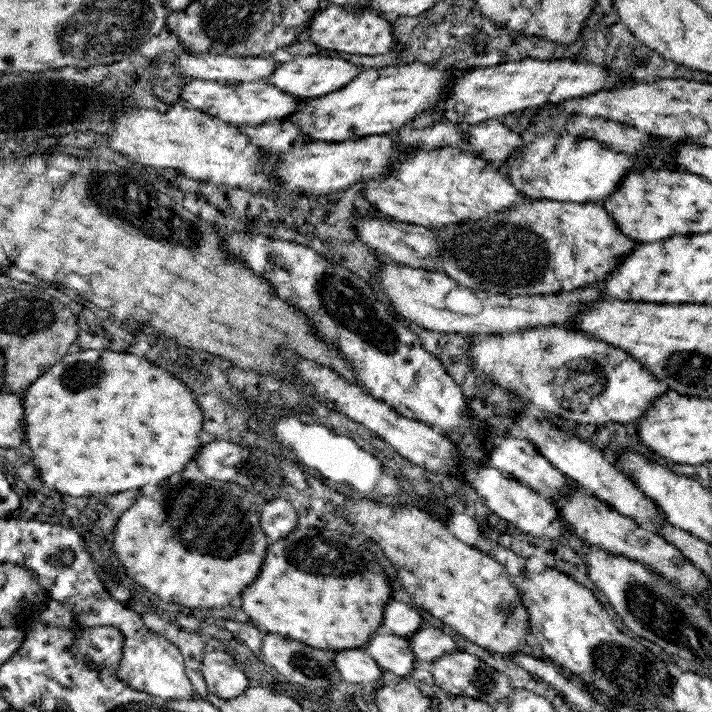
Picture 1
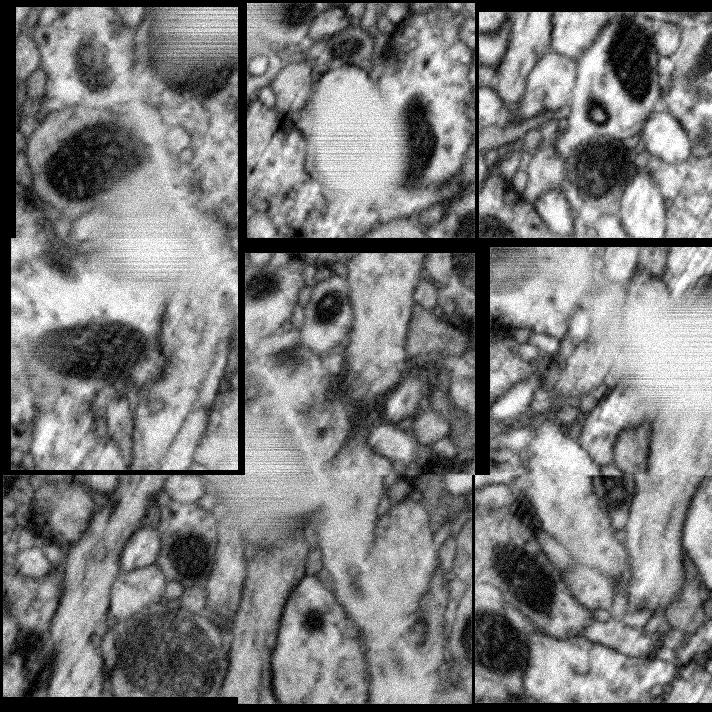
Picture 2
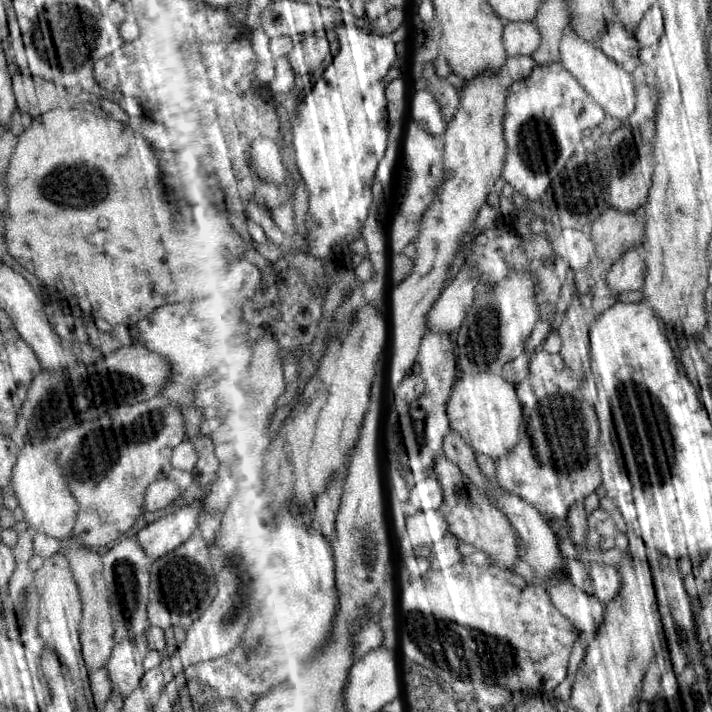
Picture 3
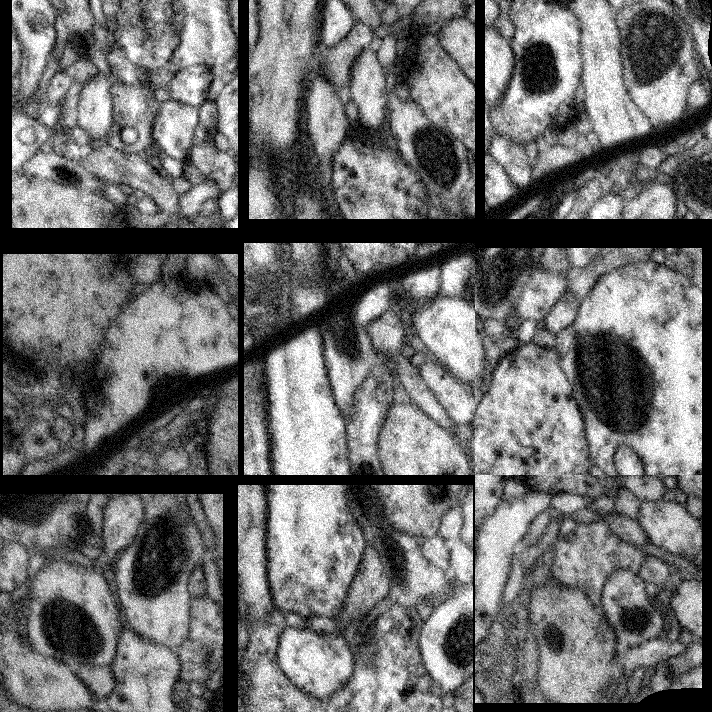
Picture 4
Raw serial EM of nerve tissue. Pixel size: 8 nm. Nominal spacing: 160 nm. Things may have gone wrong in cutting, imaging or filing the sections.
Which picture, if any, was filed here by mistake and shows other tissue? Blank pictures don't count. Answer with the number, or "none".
1

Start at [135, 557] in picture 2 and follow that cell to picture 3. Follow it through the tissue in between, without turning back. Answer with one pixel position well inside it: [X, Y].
[169, 533]

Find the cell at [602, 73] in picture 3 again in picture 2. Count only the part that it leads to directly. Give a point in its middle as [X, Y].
[663, 137]

